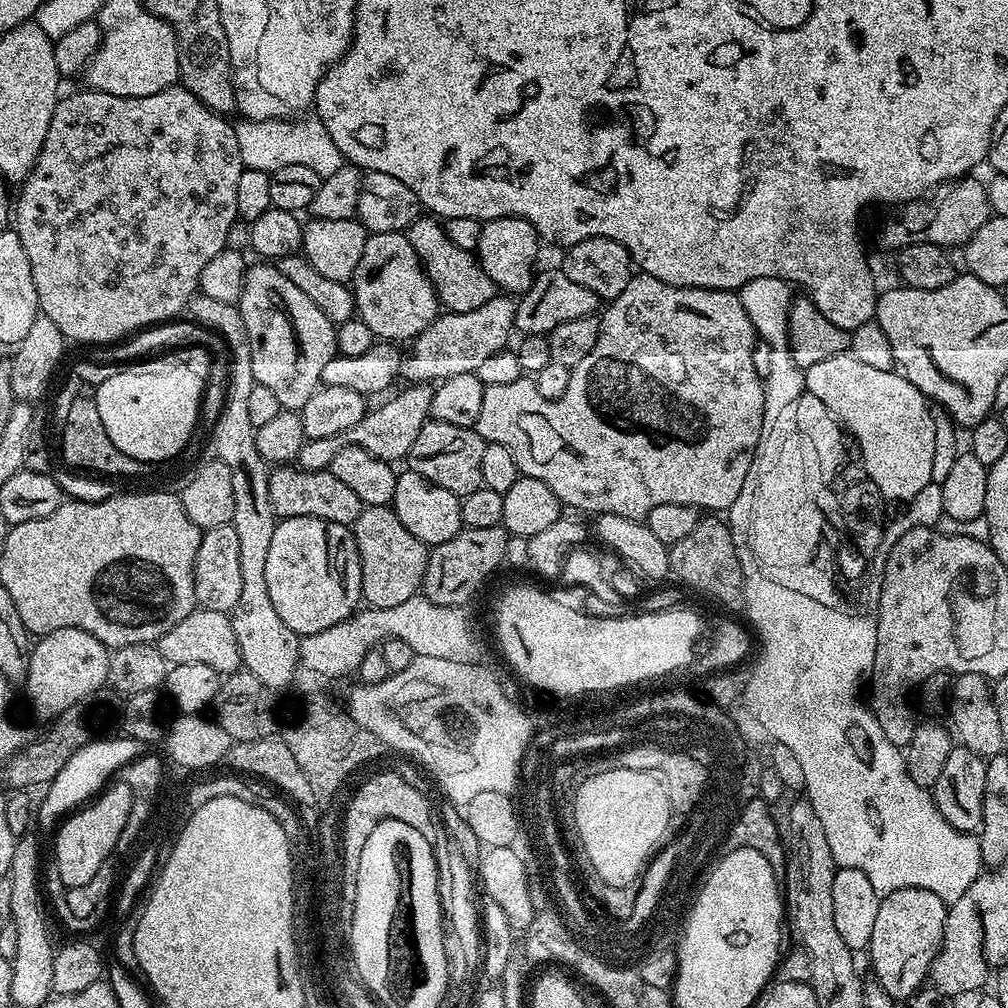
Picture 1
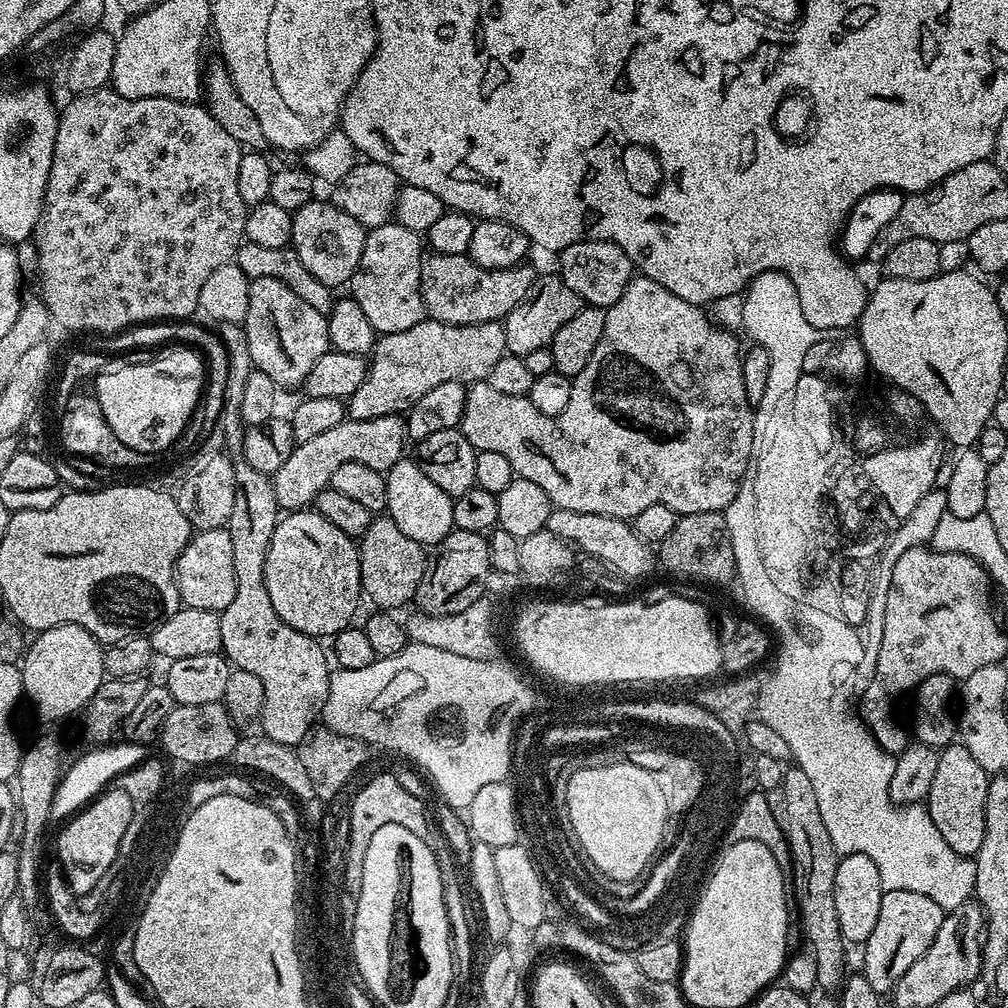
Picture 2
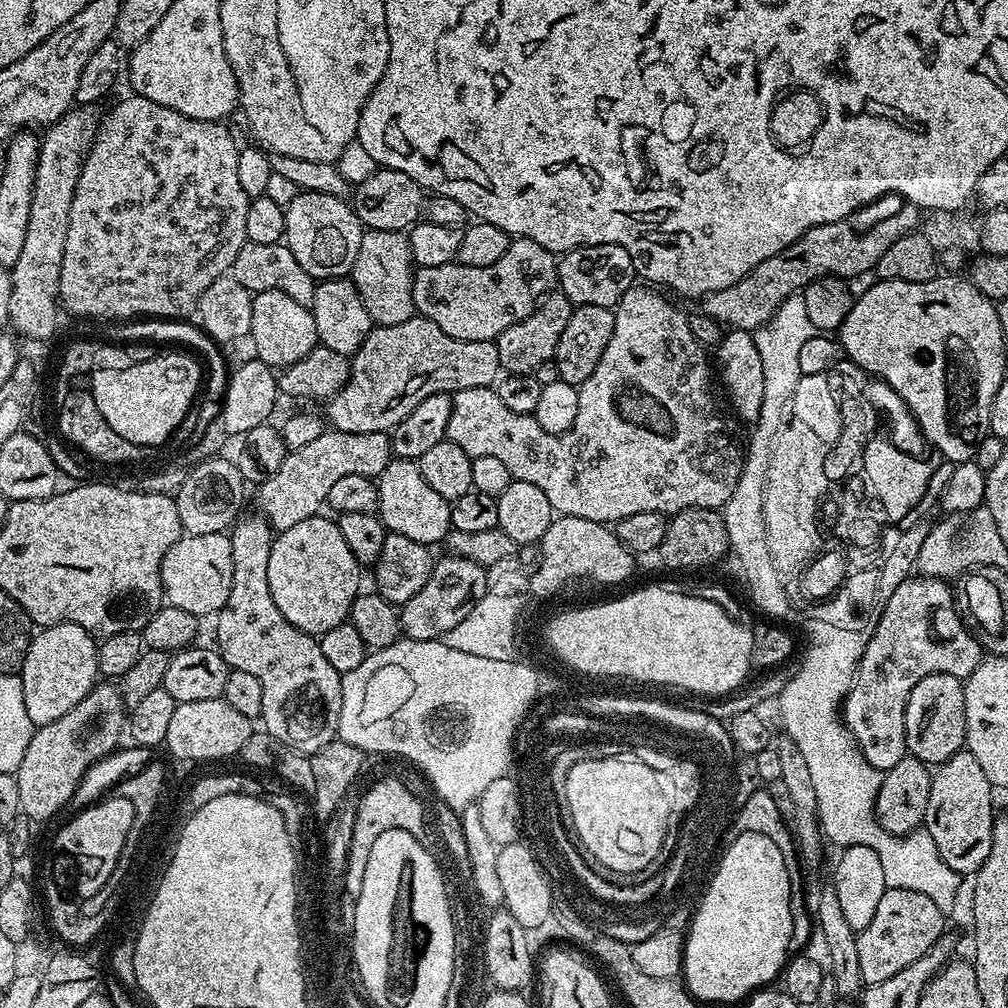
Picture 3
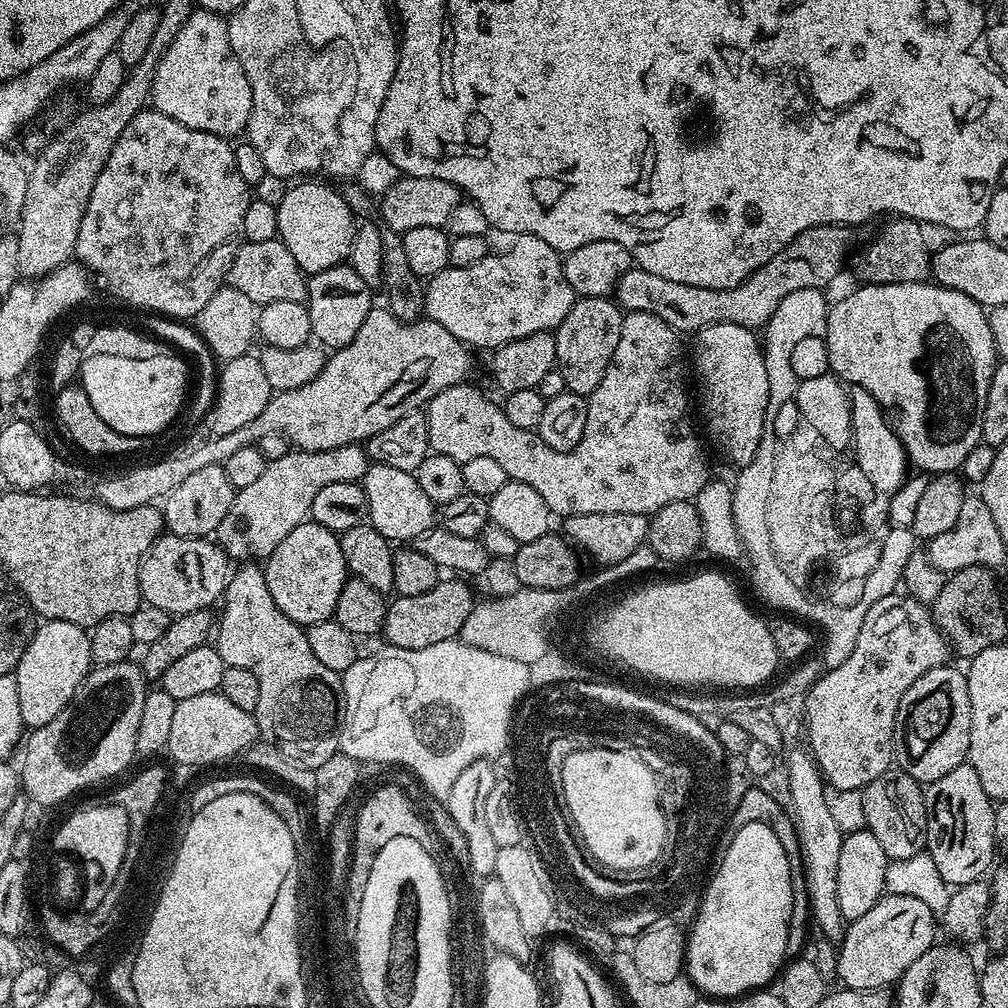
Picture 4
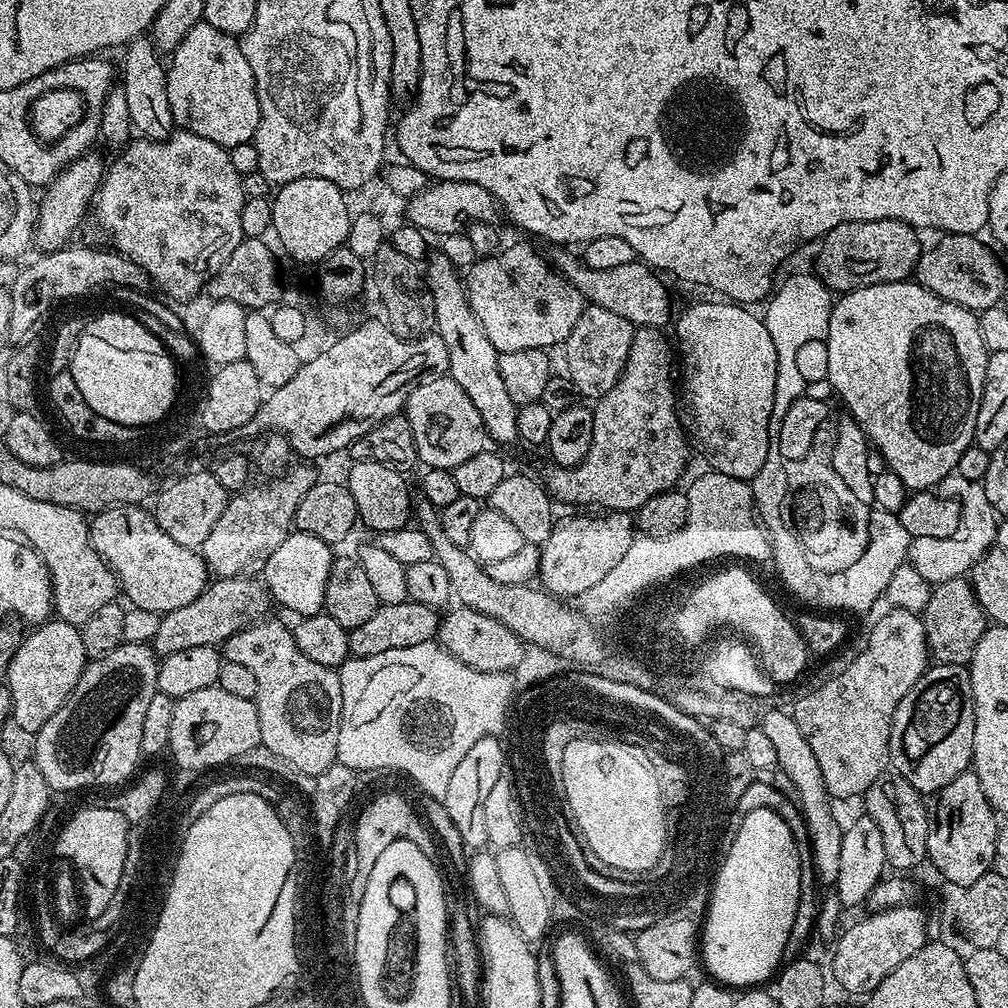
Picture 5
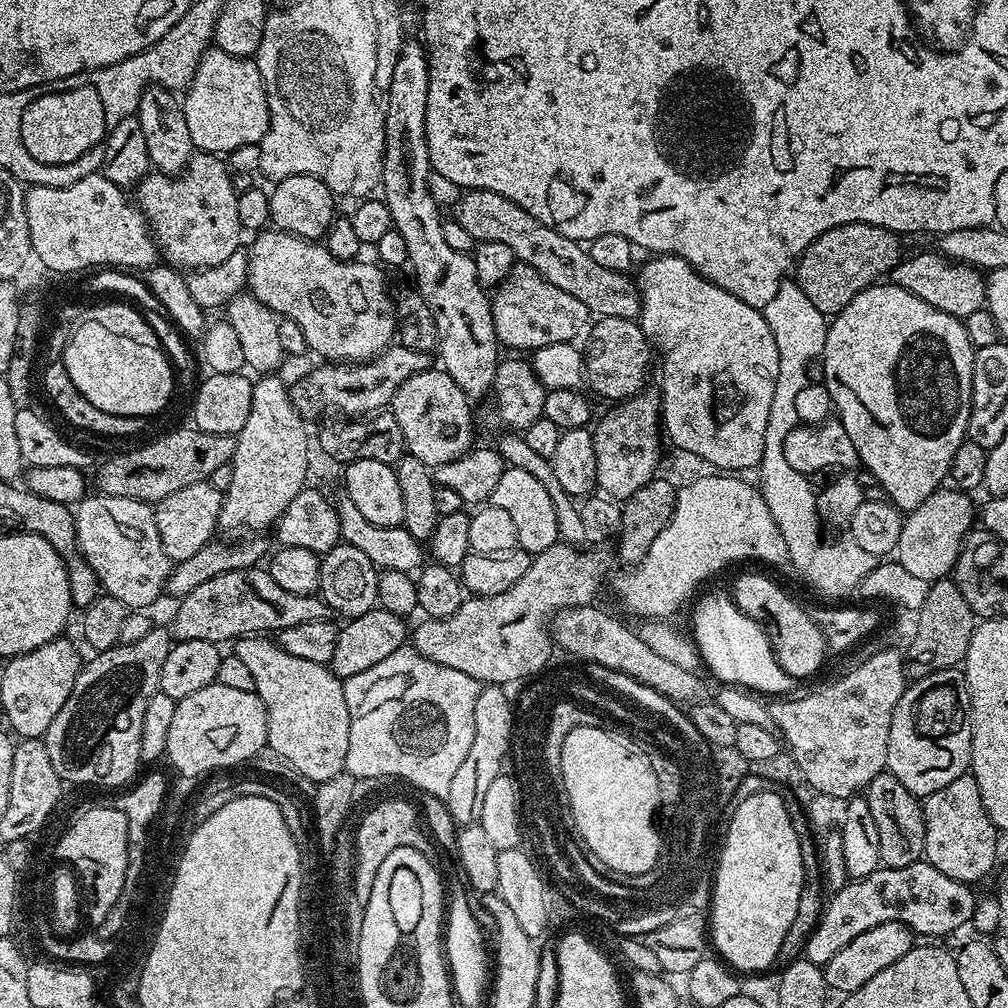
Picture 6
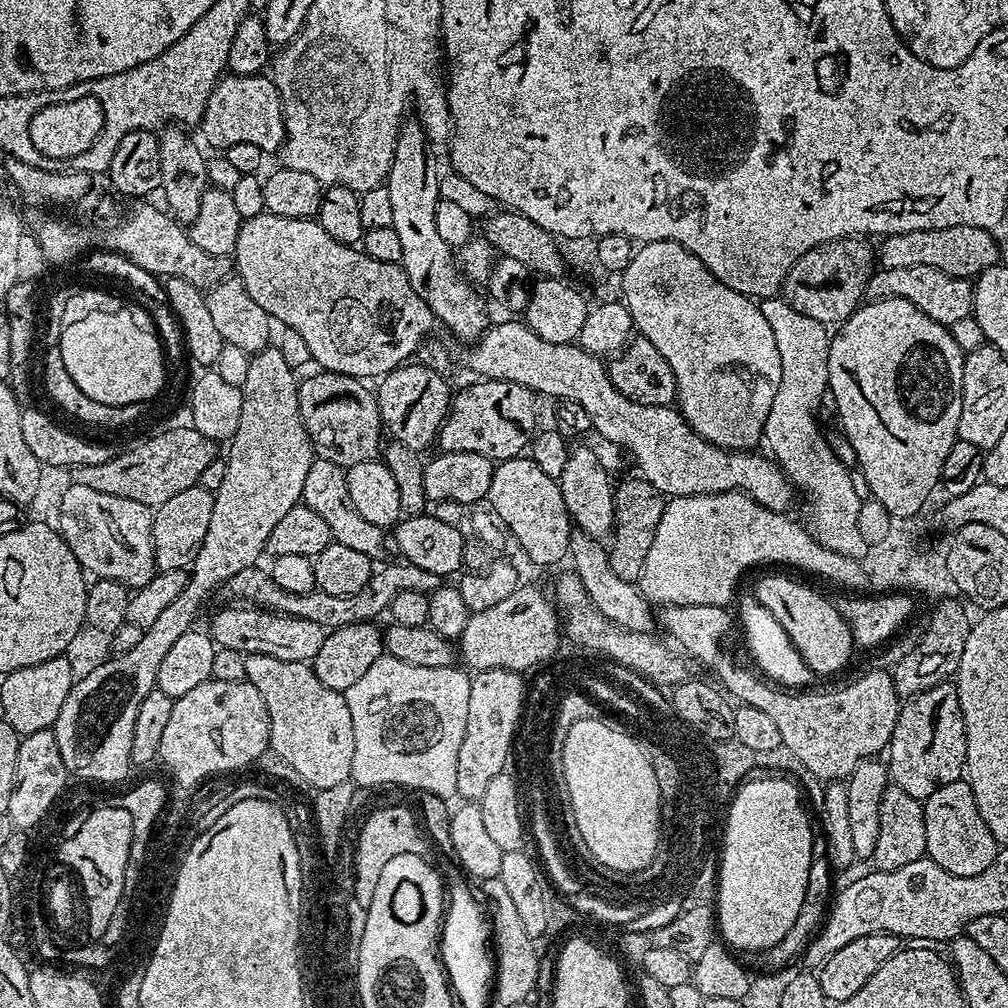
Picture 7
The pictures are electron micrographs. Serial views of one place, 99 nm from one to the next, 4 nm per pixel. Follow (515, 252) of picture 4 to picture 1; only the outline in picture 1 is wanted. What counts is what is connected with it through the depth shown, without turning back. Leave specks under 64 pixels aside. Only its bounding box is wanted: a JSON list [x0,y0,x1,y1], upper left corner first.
[406,214,498,311]

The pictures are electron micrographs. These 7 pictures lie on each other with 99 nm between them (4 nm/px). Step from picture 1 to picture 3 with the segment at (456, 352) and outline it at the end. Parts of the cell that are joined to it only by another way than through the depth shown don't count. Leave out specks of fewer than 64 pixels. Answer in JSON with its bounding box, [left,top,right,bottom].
[326,314,501,432]

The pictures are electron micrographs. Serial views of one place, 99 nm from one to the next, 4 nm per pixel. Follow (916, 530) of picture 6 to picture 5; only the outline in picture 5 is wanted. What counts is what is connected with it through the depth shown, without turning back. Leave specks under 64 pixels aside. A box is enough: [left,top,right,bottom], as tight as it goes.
[906,473,998,586]

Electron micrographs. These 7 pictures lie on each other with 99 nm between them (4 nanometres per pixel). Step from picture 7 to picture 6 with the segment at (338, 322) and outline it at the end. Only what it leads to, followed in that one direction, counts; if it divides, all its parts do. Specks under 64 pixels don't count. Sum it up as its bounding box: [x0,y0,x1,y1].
[247,230,398,362]

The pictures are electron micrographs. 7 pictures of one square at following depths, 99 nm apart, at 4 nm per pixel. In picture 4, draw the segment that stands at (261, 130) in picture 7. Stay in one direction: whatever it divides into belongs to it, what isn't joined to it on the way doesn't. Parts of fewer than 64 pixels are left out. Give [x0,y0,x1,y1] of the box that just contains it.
[150,7,250,138]

